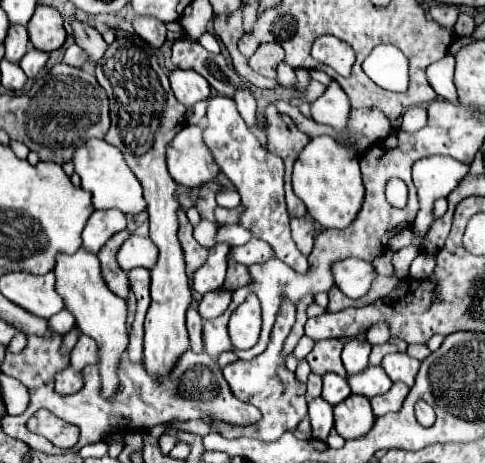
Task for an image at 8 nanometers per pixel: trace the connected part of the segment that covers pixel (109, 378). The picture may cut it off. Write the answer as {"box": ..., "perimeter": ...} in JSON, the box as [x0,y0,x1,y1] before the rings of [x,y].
{"box":[56,248,128,398],"perimeter":[[[80,248],[76,254],[66,256],[58,254],[56,258],[56,292],[64,300],[64,308],[74,314],[78,328],[82,334],[90,336],[98,344],[98,370],[102,378],[102,398],[114,398],[120,388],[118,380],[118,366],[122,362],[122,354],[128,348],[128,326],[126,319],[128,310],[126,300],[112,294],[106,286],[106,282],[100,276],[100,262],[94,254]]]}

